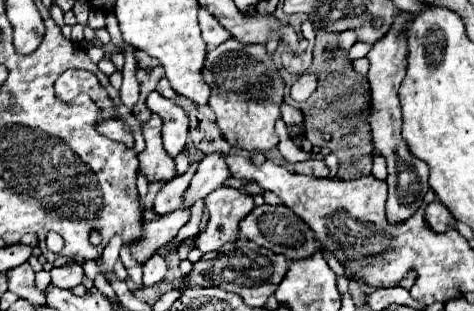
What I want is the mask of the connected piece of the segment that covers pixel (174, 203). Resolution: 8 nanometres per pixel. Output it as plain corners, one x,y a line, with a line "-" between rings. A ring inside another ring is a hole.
193,162
185,174
173,178
169,184
163,184
163,188
157,192
157,198
155,198
155,206
153,206
155,212
167,214
179,208
179,204
183,204
183,192
187,192
187,184
191,182
195,168
197,168
197,162

